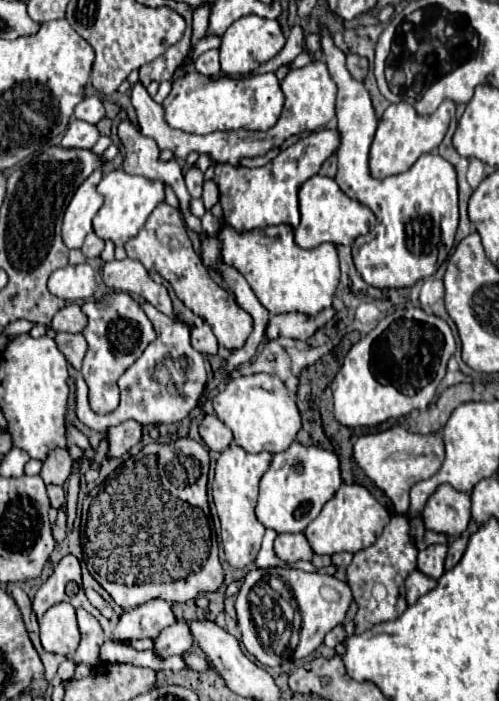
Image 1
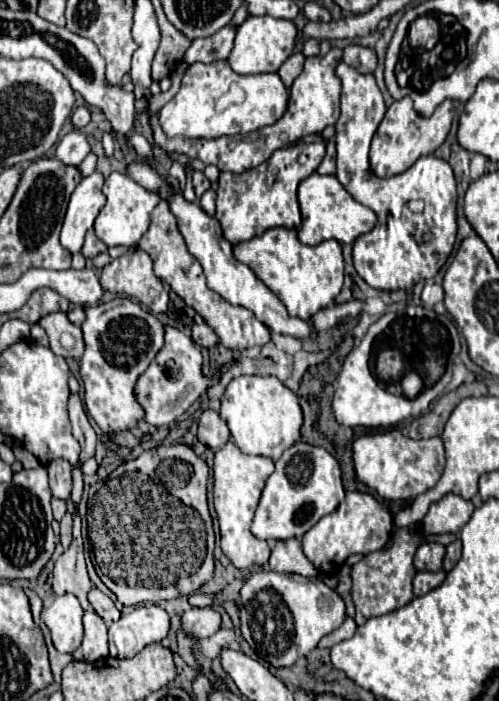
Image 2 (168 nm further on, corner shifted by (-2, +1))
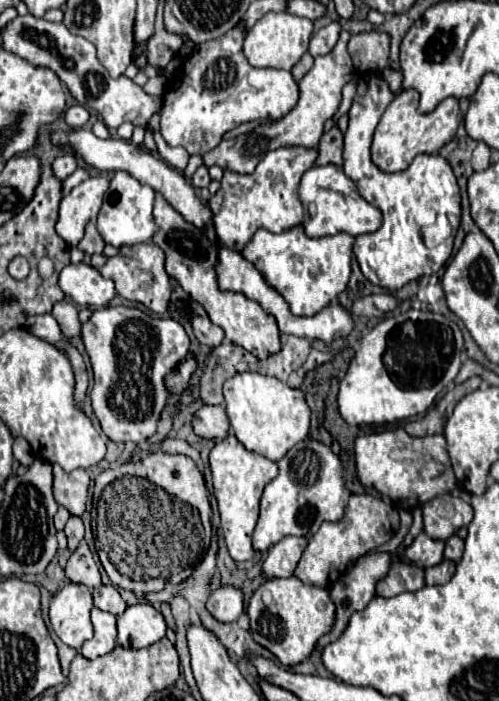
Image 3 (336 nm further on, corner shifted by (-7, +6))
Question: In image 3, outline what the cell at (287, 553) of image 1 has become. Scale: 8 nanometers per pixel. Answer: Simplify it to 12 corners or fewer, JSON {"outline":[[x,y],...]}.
{"outline":[[307,538],[277,542],[261,566],[265,578],[289,578]]}

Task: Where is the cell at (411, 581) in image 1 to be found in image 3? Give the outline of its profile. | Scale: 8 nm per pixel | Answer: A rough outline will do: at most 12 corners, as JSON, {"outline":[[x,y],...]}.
{"outline":[[443,560],[425,570],[427,586],[447,584],[455,562]]}

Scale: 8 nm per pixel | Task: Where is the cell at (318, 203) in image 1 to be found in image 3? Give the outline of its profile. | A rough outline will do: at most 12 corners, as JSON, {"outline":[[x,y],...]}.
{"outline":[[313,166],[299,184],[309,238],[375,232],[379,208],[341,166]]}

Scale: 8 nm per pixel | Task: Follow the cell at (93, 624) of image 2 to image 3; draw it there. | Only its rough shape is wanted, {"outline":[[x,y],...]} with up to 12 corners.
{"outline":[[99,608],[91,610],[95,636],[81,654],[95,660],[117,644],[115,616]]}

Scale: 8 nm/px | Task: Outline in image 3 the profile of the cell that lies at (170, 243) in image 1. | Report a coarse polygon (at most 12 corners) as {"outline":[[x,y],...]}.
{"outline":[[159,192],[153,242],[167,274],[227,340],[259,360],[281,350],[277,320],[219,290],[219,242]]}

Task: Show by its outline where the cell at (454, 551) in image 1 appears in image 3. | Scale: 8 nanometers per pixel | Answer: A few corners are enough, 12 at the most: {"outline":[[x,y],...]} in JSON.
{"outline":[[455,534],[445,542],[445,560],[459,562],[463,540]]}

